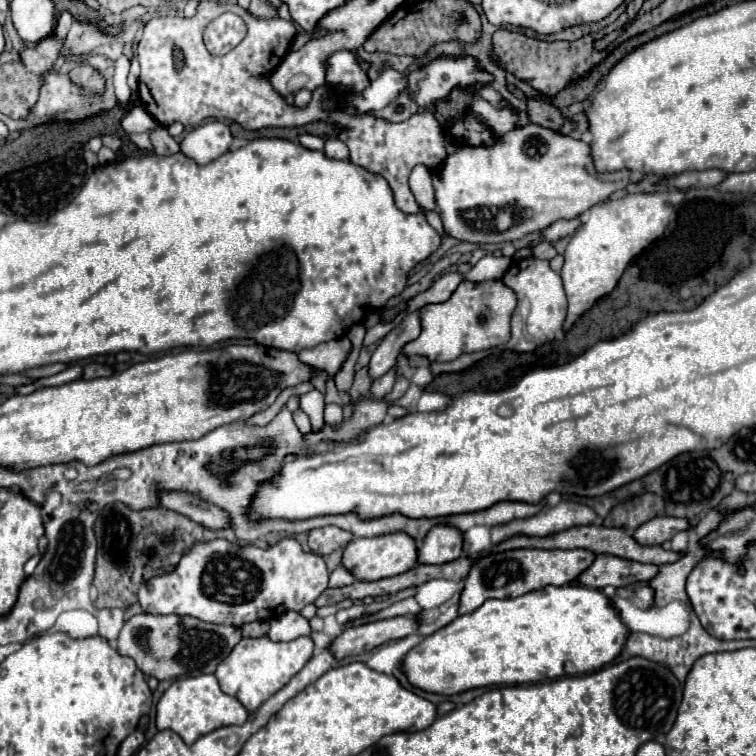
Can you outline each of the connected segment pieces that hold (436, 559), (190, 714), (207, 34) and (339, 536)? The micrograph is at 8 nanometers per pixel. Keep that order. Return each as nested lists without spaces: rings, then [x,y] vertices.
[[[436,525],[428,531],[422,547],[418,549],[420,563],[448,563],[458,559],[462,551],[464,537],[456,527],[450,525]]]
[[[214,675],[176,679],[156,705],[156,727],[178,733],[186,745],[192,745],[198,737],[214,729],[220,729],[226,725],[242,725],[246,717],[248,717],[248,711],[244,709],[244,705],[236,697],[222,693]]]
[[[222,13],[204,31],[204,43],[212,55],[224,55],[236,47],[246,33],[244,21],[234,13]]]
[[[334,525],[328,527],[320,527],[320,529],[312,529],[308,535],[308,547],[312,553],[316,555],[330,555],[332,551],[344,547],[348,541],[352,541],[352,533],[342,531]]]

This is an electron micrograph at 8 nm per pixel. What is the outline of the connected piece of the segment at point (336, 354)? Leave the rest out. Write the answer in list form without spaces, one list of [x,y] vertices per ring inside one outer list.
[[[342,337],[340,341],[334,339],[334,341],[328,341],[328,343],[322,343],[310,351],[306,351],[306,363],[310,363],[312,367],[318,367],[318,369],[324,369],[328,371],[330,375],[334,375],[340,365],[344,363],[344,359],[348,357],[352,349],[352,343],[348,337]]]

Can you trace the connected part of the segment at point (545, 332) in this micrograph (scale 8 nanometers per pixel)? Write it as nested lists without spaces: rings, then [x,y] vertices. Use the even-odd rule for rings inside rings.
[[[536,257],[518,259],[510,265],[510,269],[504,273],[502,279],[518,295],[518,307],[512,315],[512,335],[506,347],[518,353],[532,353],[536,347],[554,341],[556,335],[562,331],[568,301],[560,275],[552,271],[550,261],[542,261]]]

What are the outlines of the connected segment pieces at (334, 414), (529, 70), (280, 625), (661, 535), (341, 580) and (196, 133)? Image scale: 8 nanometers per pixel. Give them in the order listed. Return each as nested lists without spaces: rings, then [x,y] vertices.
[[[334,403],[326,405],[324,421],[328,421],[328,425],[340,425],[340,421],[342,421],[342,407],[334,405]]]
[[[618,19],[608,25],[606,29],[598,31],[598,33],[590,33],[590,35],[584,35],[580,37],[578,41],[554,41],[554,43],[548,43],[548,41],[538,41],[538,39],[530,39],[522,33],[512,33],[508,29],[498,29],[494,33],[494,55],[504,63],[504,69],[514,73],[518,79],[530,83],[534,89],[542,91],[544,95],[548,97],[554,97],[556,93],[560,93],[566,85],[570,85],[572,81],[580,81],[584,75],[588,75],[588,71],[592,67],[596,67],[598,63],[602,63],[610,49],[608,51],[594,51],[592,43],[600,37],[604,37],[604,33],[610,33],[610,29],[618,29],[622,27],[624,23],[618,23]]]
[[[288,611],[288,613],[282,613],[280,617],[270,621],[268,637],[272,641],[292,641],[296,637],[310,635],[310,633],[312,633],[312,629],[308,625],[308,619],[304,619],[296,611]]]
[[[654,517],[640,525],[634,531],[634,539],[640,545],[662,545],[664,541],[670,541],[678,531],[688,531],[690,523],[688,519],[678,517]]]
[[[338,565],[332,573],[330,573],[330,587],[344,587],[344,585],[352,585],[356,581],[354,573],[348,573],[348,569],[344,569],[344,565]]]
[[[208,121],[184,135],[180,141],[180,151],[198,165],[208,165],[226,153],[230,149],[230,143],[232,135],[228,125],[222,121]]]

